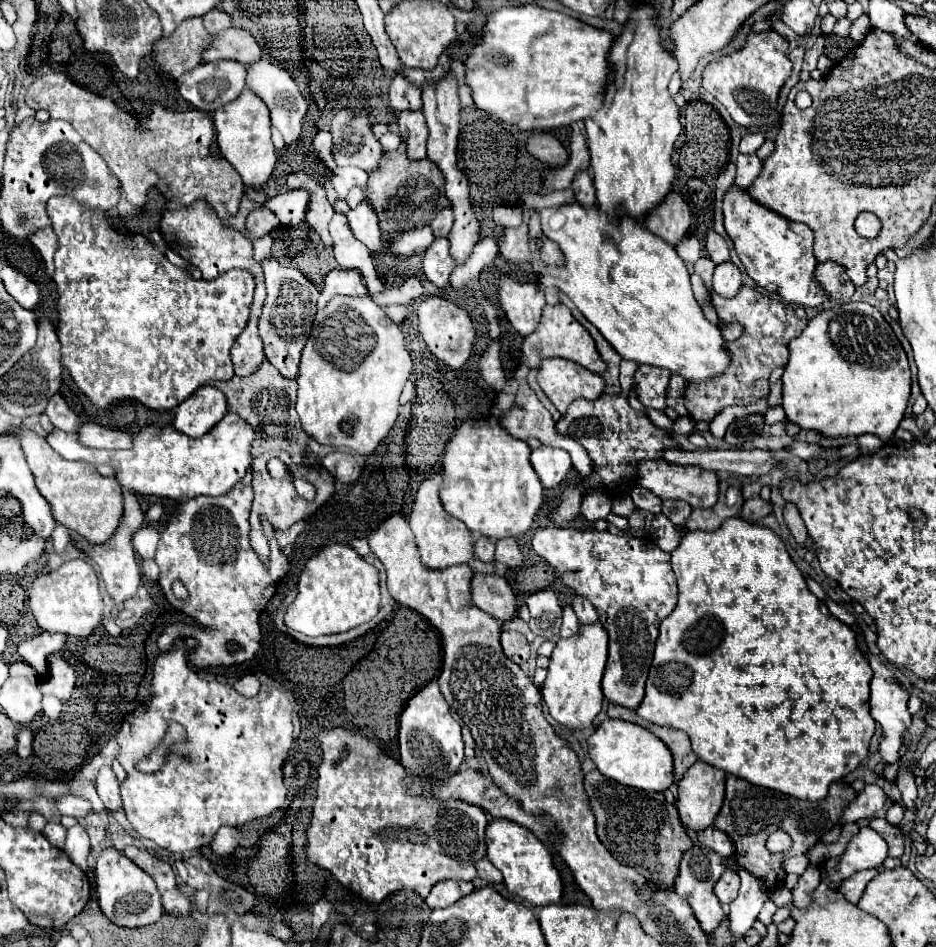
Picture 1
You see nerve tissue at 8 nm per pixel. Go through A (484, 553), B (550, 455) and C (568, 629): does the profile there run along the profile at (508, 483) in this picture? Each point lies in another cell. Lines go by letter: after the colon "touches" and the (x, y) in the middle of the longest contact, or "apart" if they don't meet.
A: touches (486, 537)
B: touches (535, 471)
C: apart

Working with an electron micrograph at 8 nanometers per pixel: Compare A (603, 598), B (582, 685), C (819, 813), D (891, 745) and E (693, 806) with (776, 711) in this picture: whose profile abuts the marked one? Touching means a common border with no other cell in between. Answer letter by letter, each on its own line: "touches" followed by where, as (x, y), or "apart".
A: touches (658, 628)
B: apart
C: touches (781, 791)
D: touches (869, 691)
E: touches (713, 766)

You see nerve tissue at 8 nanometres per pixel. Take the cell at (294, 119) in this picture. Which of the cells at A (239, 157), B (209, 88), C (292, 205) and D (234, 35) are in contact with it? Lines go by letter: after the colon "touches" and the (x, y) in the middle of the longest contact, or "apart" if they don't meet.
A: touches (262, 101)
B: touches (245, 77)
C: apart
D: touches (253, 63)

